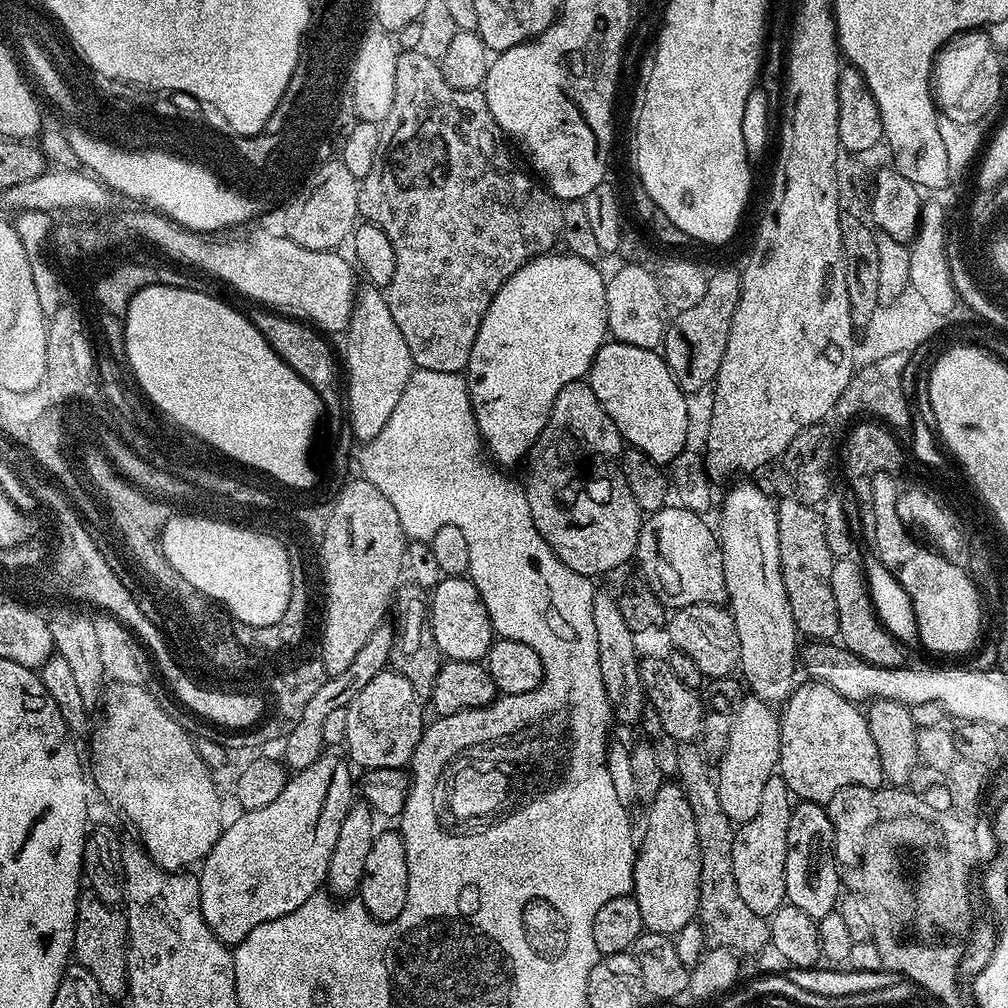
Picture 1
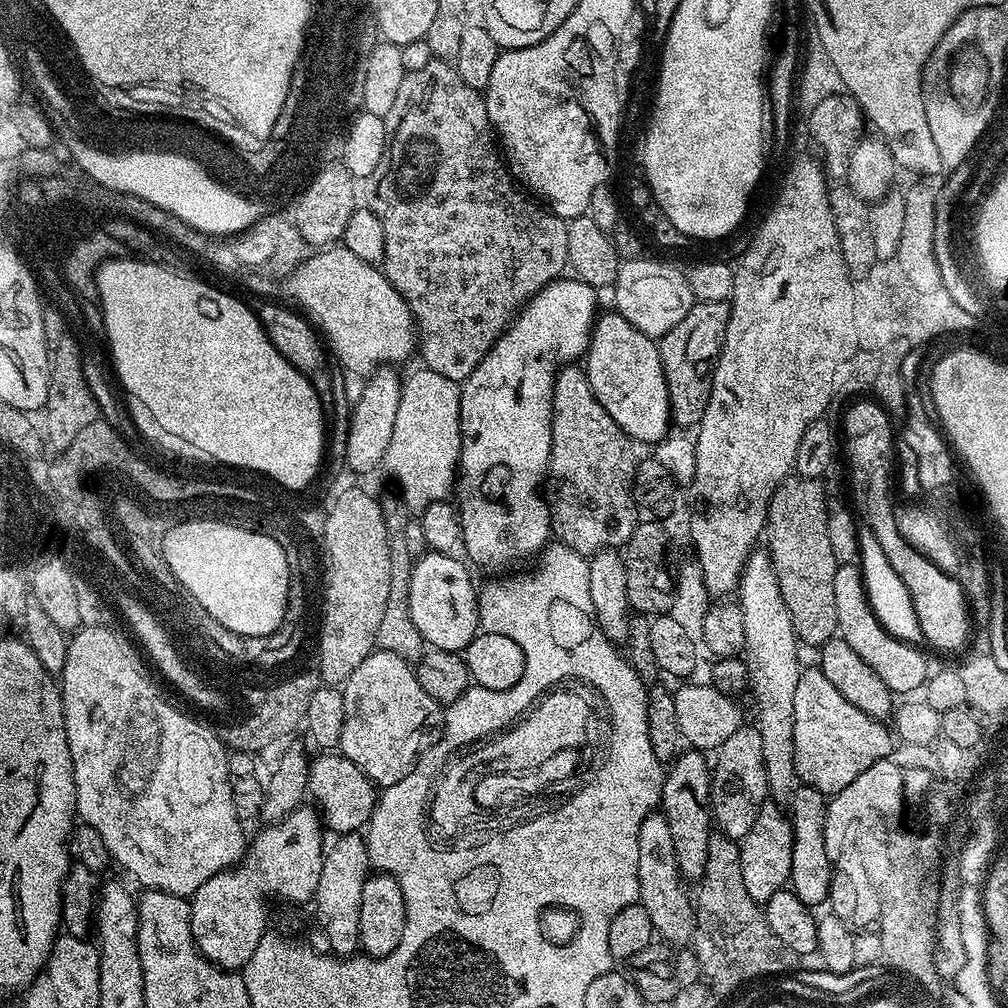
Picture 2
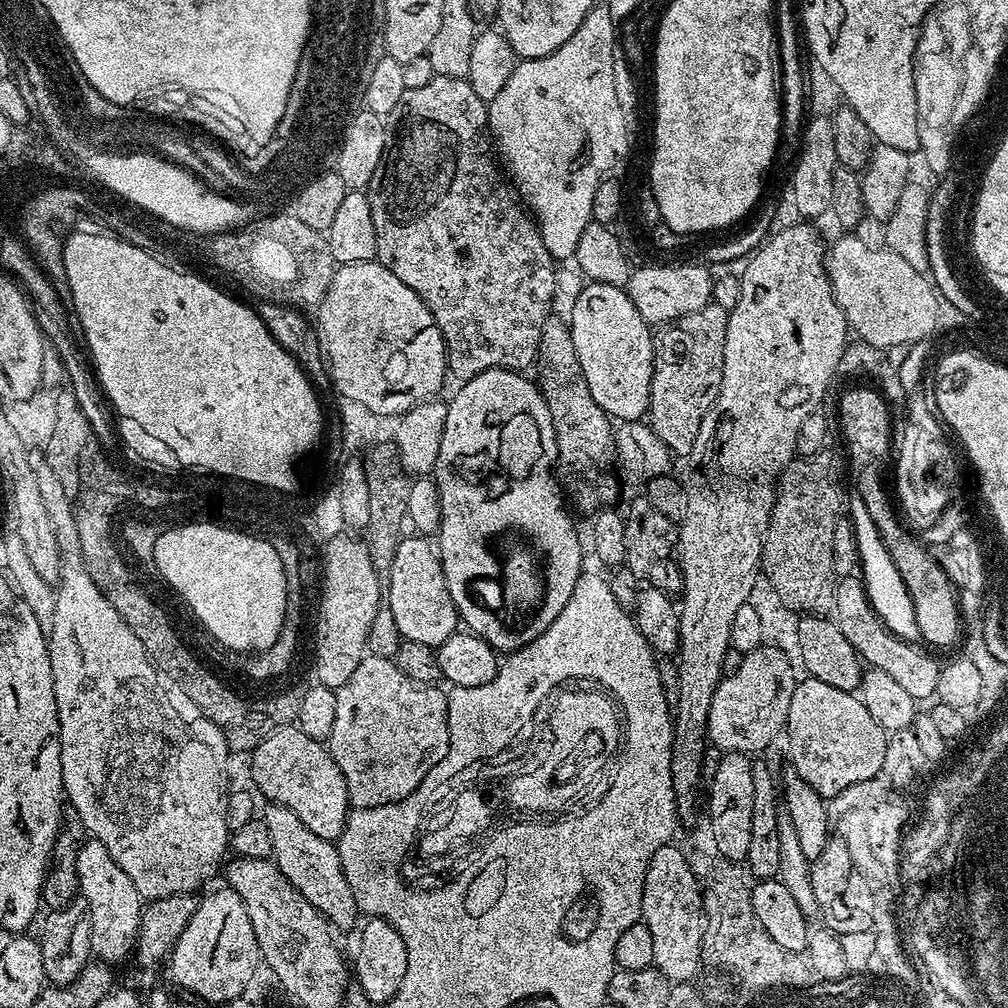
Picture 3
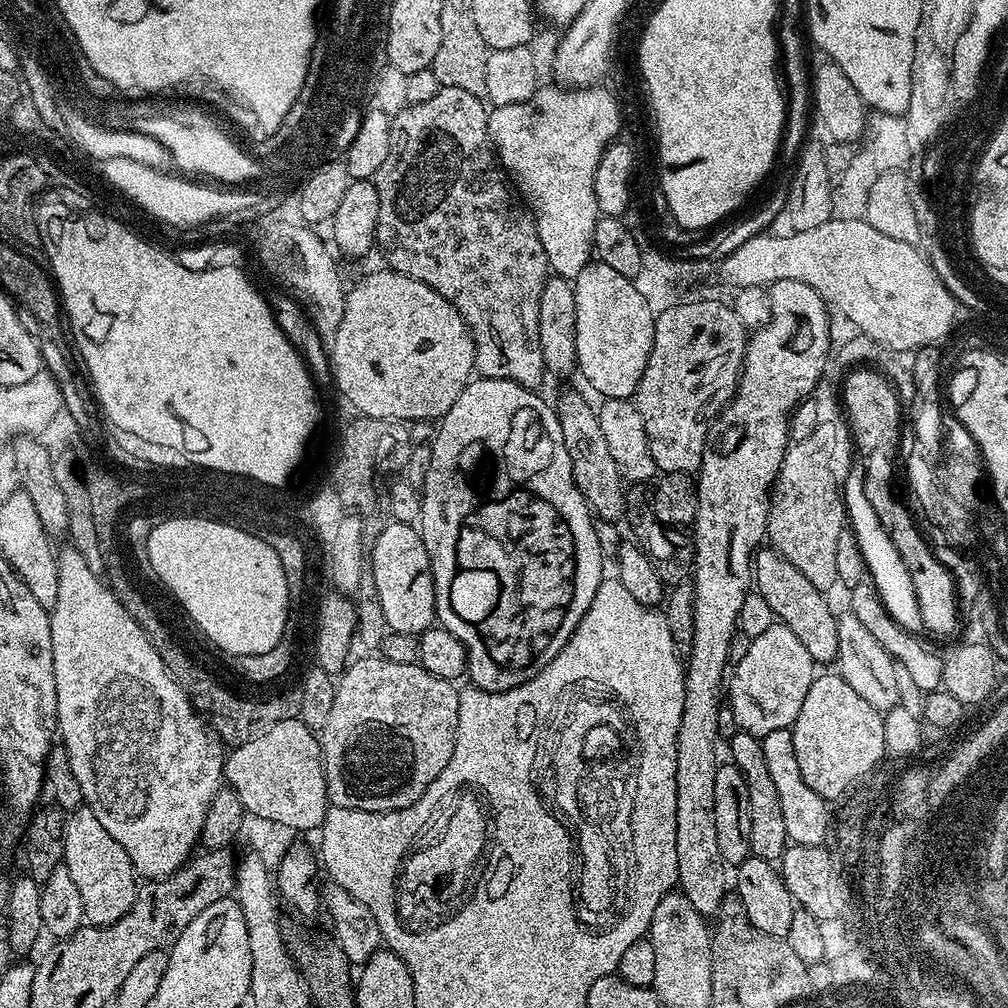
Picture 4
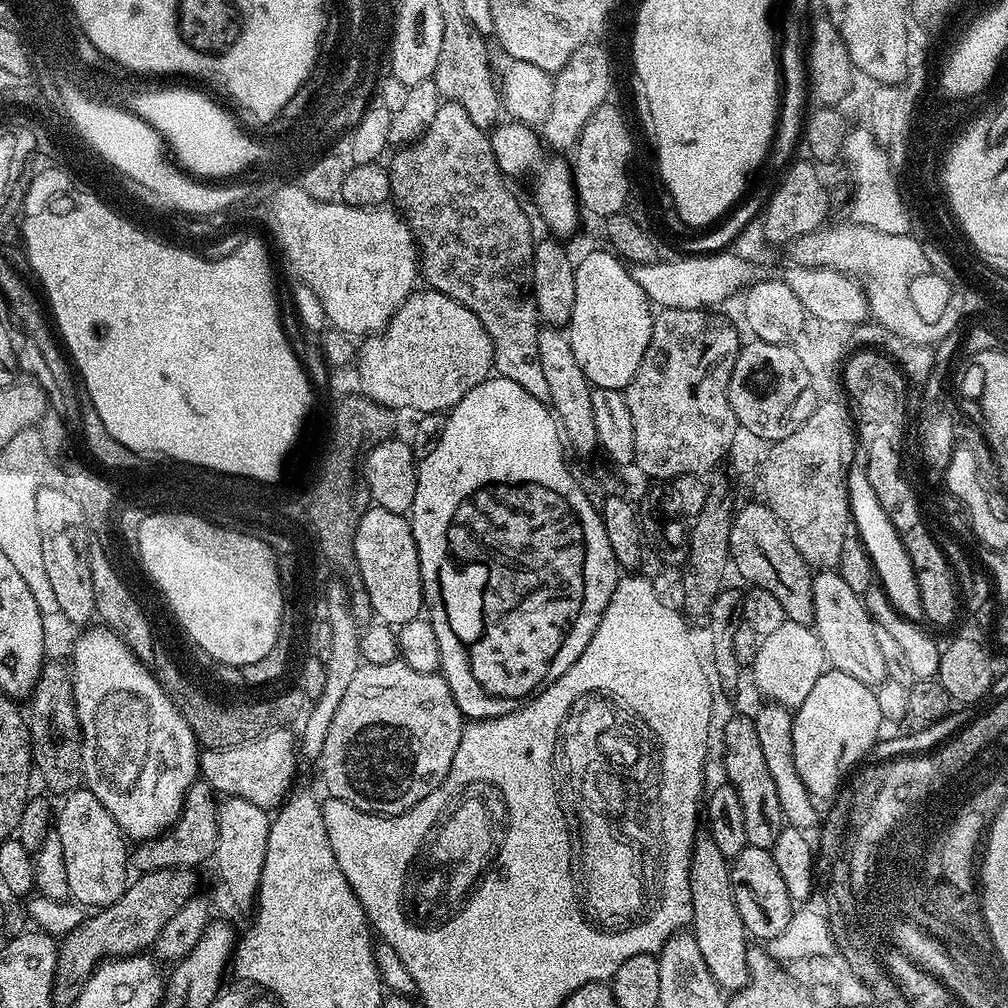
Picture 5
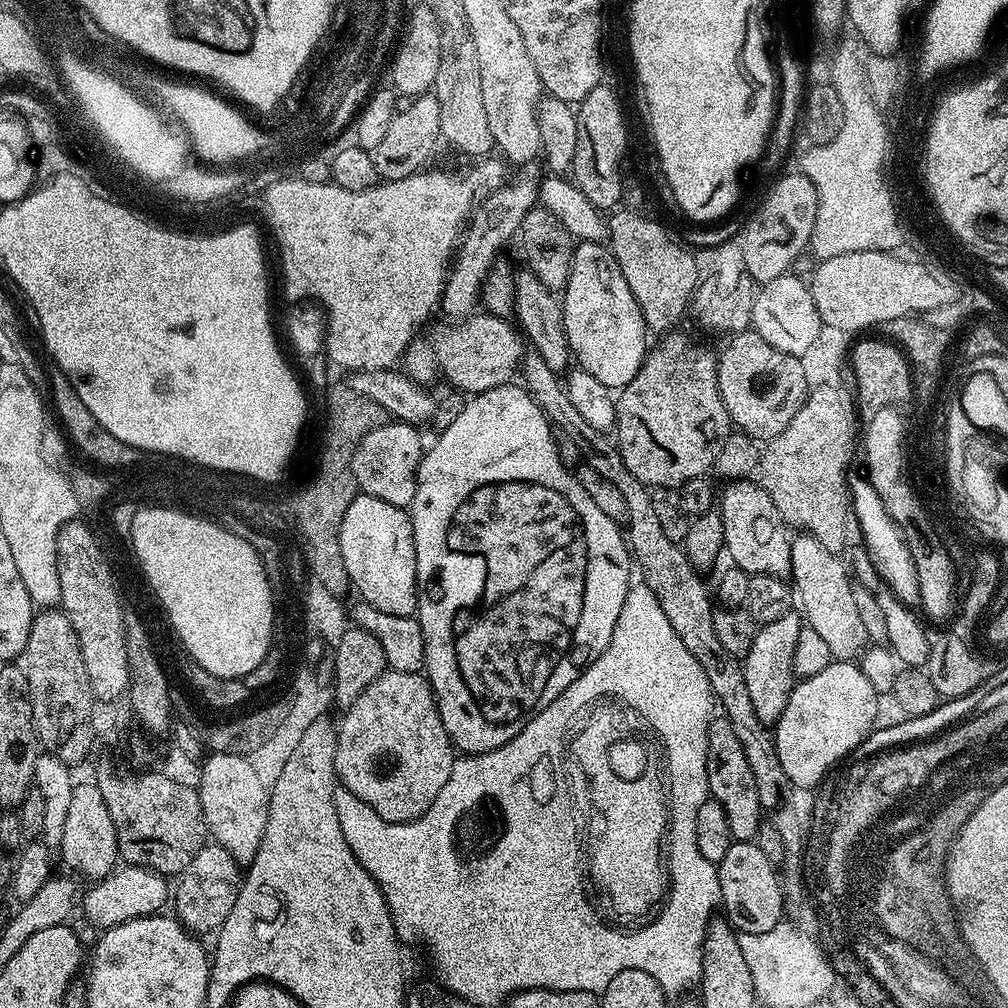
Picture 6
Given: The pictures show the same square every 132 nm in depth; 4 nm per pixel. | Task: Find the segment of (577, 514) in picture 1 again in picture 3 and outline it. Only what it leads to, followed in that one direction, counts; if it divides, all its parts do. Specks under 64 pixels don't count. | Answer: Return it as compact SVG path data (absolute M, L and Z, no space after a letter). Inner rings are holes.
M556 314L549 315L542 326L540 345L534 361L535 379L544 393L544 401L550 410L556 435L556 458L558 476L568 487L567 495L578 507L584 508L588 500L600 504L612 500L616 492L611 488L612 476L607 470L616 460L616 434L613 421L590 398L590 386L586 386L586 374L582 374L582 362L578 362L578 350L574 350L574 338L567 319L559 320Z

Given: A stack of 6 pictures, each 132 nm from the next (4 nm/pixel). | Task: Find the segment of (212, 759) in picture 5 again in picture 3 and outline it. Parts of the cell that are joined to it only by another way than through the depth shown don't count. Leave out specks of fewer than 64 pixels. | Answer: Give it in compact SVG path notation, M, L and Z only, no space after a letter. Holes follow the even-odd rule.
M285 726L271 732L257 748L253 748L250 759L252 759L252 780L257 788L255 791L261 797L264 795L265 801L288 807L319 838L339 841L340 835L346 831L350 823L346 778L342 778L342 770L338 768L334 758L321 741L308 737L300 727Z

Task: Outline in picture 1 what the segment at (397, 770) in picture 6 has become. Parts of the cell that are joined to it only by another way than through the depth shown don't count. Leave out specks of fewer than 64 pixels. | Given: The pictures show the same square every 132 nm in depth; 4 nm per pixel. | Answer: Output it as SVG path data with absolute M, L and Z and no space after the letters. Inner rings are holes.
M391 670L379 672L374 679L366 682L347 707L344 740L348 748L347 759L353 765L361 764L364 770L411 765L412 755L426 727L424 708L419 699L416 687L406 682L402 674Z

